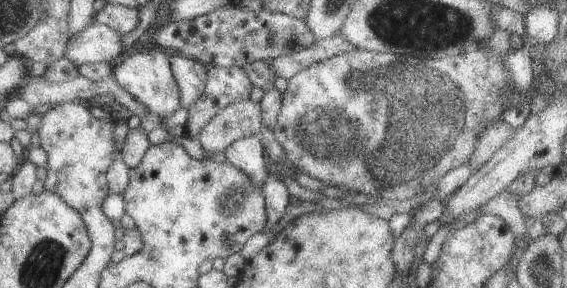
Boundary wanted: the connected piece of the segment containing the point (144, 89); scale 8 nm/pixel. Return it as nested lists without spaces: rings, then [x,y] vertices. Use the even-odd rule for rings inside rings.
[[[155,44],[142,50],[128,52],[113,65],[113,78],[133,98],[142,102],[152,114],[159,115],[162,120],[175,114],[180,106],[180,90],[170,67],[170,53]]]

